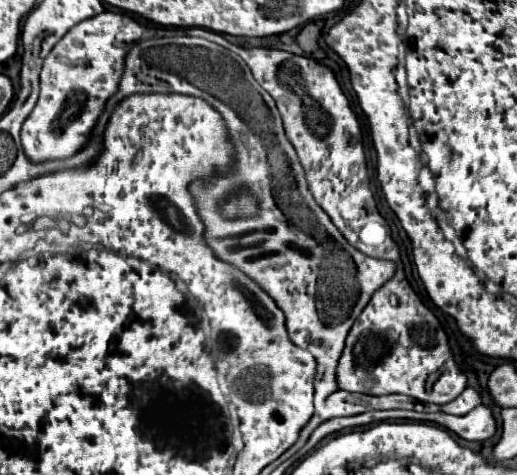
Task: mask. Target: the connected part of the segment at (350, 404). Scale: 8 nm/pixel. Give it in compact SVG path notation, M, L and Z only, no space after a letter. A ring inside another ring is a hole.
M172 36L172 38L154 38L154 40L146 40L146 44L136 44L136 46L134 46L134 50L130 50L130 56L126 58L126 64L124 64L124 74L122 74L122 78L120 78L120 86L118 86L118 92L116 92L114 96L112 96L112 102L120 102L120 100L122 100L122 98L126 98L128 94L136 94L136 92L168 92L168 94L170 94L170 92L178 92L178 94L192 94L192 96L200 96L200 98L204 98L206 102L210 102L212 106L216 106L216 110L218 110L218 112L222 114L222 118L226 120L226 126L228 126L228 132L230 132L230 136L232 136L232 140L234 140L234 144L236 144L236 152L238 152L238 160L236 160L236 162L234 163L234 168L232 169L232 172L230 172L230 174L226 174L226 176L215 176L212 180L207 182L202 180L195 180L190 183L190 192L192 192L192 194L194 194L194 198L198 200L198 206L200 206L200 210L198 210L198 212L200 212L200 216L202 216L202 222L204 222L204 226L206 226L206 240L208 240L208 244L210 244L210 248L214 250L214 254L216 254L216 256L218 256L220 260L224 260L224 262L230 262L230 264L234 264L234 266L238 266L238 268L240 268L242 272L246 272L248 276L252 276L252 278L254 278L254 280L256 280L256 282L258 282L258 284L260 284L260 286L262 286L262 288L264 288L264 290L266 290L266 292L268 292L268 294L270 294L270 296L274 298L274 300L276 300L276 304L278 304L278 306L282 308L282 312L286 314L286 328L288 328L288 334L290 334L290 340L292 340L292 342L294 342L296 346L300 346L300 348L304 348L304 350L310 350L310 352L312 352L312 356L314 356L314 358L316 358L316 362L318 362L318 376L316 376L316 394L314 394L314 406L316 406L316 412L314 412L314 416L312 416L312 420L310 420L310 422L306 424L306 428L304 428L304 430L300 432L300 438L298 438L298 442L296 442L296 444L294 444L294 446L292 446L290 450L286 450L286 452L284 452L286 456L292 456L292 454L296 454L296 452L298 452L298 450L300 450L300 448L304 446L304 442L308 442L308 438L310 438L310 434L312 434L312 430L316 430L316 426L320 426L320 422L326 422L328 418L340 418L340 416L352 416L352 414L362 414L362 412L368 412L368 410L386 410L386 408L406 408L406 410L418 410L418 412L444 412L444 414L454 414L454 416L464 416L464 414L468 414L470 410L474 410L474 408L476 408L476 406L480 404L480 394L478 394L478 392L476 392L474 388L466 388L466 390L464 390L464 394L460 394L460 398L456 398L456 400L452 400L452 402L448 402L448 404L444 404L444 406L432 406L432 404L422 404L422 402L416 402L414 398L408 398L408 396L398 396L398 394L392 394L392 396L366 396L366 394L352 394L352 392L346 392L346 390L340 390L340 386L338 386L338 382L336 382L336 366L338 366L338 358L340 358L340 354L342 354L342 350L344 350L344 340L346 340L346 336L348 336L348 332L350 332L350 328L352 328L352 324L354 324L354 320L356 320L356 318L360 316L360 312L364 310L364 306L368 304L368 300L370 300L370 296L374 294L374 290L378 290L378 288L380 288L380 286L382 286L382 284L386 282L386 280L390 280L390 278L394 276L394 270L396 270L396 266L394 266L392 262L386 262L386 260L376 260L376 258L370 258L370 256L366 256L366 254L362 254L360 250L356 250L354 246L350 246L350 244L348 244L348 242L346 242L346 240L342 238L342 234L340 234L340 230L338 230L338 228L336 228L336 226L332 224L332 220L328 218L328 214L326 214L326 212L324 212L324 210L322 210L322 208L320 208L320 206L316 204L316 200L312 198L312 194L310 194L310 190L308 190L308 182L306 182L306 178L304 178L304 170L302 170L302 164L300 164L300 160L298 160L298 156L296 156L296 150L294 150L294 146L290 144L290 140L286 138L286 134L284 134L284 128L282 128L282 118L280 118L280 114L278 114L278 110L276 110L276 104L274 104L274 100L272 100L272 96L270 96L270 94L268 94L268 92L266 92L266 90L264 90L264 88L262 88L262 86L260 86L260 84L258 84L258 82L254 80L254 76L252 76L252 72L250 72L250 68L246 66L246 62L244 62L242 58L238 58L238 56L236 56L234 52L230 52L230 50L226 50L226 48L222 48L222 46L218 46L218 44L214 44L214 42L208 42L208 40L204 40L204 38L192 38L192 36ZM278 182L280 182L280 204L278 204L278 198L276 198L276 194L272 192L272 190L274 190L274 186L276 186ZM230 188L236 188L236 190L238 190L238 188L240 188L240 190L244 188L244 190L248 190L248 192L250 192L250 194L252 194L252 196L256 198L256 204L258 204L258 212L256 212L254 216L248 216L248 218L226 218L226 216L222 214L222 210L220 210L220 206L218 206L218 200L222 200L222 198L220 198L220 194L222 194L222 192L228 192ZM300 226L312 226L312 232L306 232L306 230L302 230ZM314 232L318 232L318 234L320 234L320 236L318 236L318 238L320 238L320 242L316 240L316 236L314 236ZM334 246L338 246L338 250L340 250L338 254L340 254L340 256L338 256L338 260L336 260L336 258L330 258L330 260L328 260L328 258L326 258L326 250L332 250ZM326 260L328 260L328 276L326 276L326 278L328 278L328 284L320 284L320 278L322 278L322 274L320 274L320 272L322 272L322 266L326 264Z

